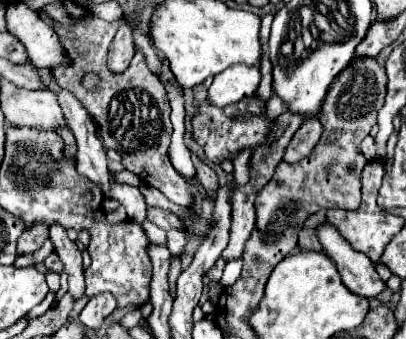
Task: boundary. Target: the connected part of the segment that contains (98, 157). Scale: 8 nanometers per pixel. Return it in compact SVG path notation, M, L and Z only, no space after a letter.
M36 67L36 71L38 71L40 81L44 83L44 87L56 95L56 99L58 99L58 103L60 103L60 109L64 109L64 119L66 119L66 123L68 123L68 127L70 127L74 139L76 139L76 145L78 145L78 151L76 151L76 169L78 169L84 177L88 177L90 181L94 181L94 183L104 191L104 195L106 195L108 189L110 189L110 183L108 183L108 175L110 175L110 171L108 171L108 157L106 157L104 145L100 143L100 139L98 139L98 135L96 135L96 125L94 125L92 117L88 115L88 111L82 107L82 103L80 103L68 89L58 87L58 83L56 83L56 79L52 77L50 69L38 69L38 67Z

